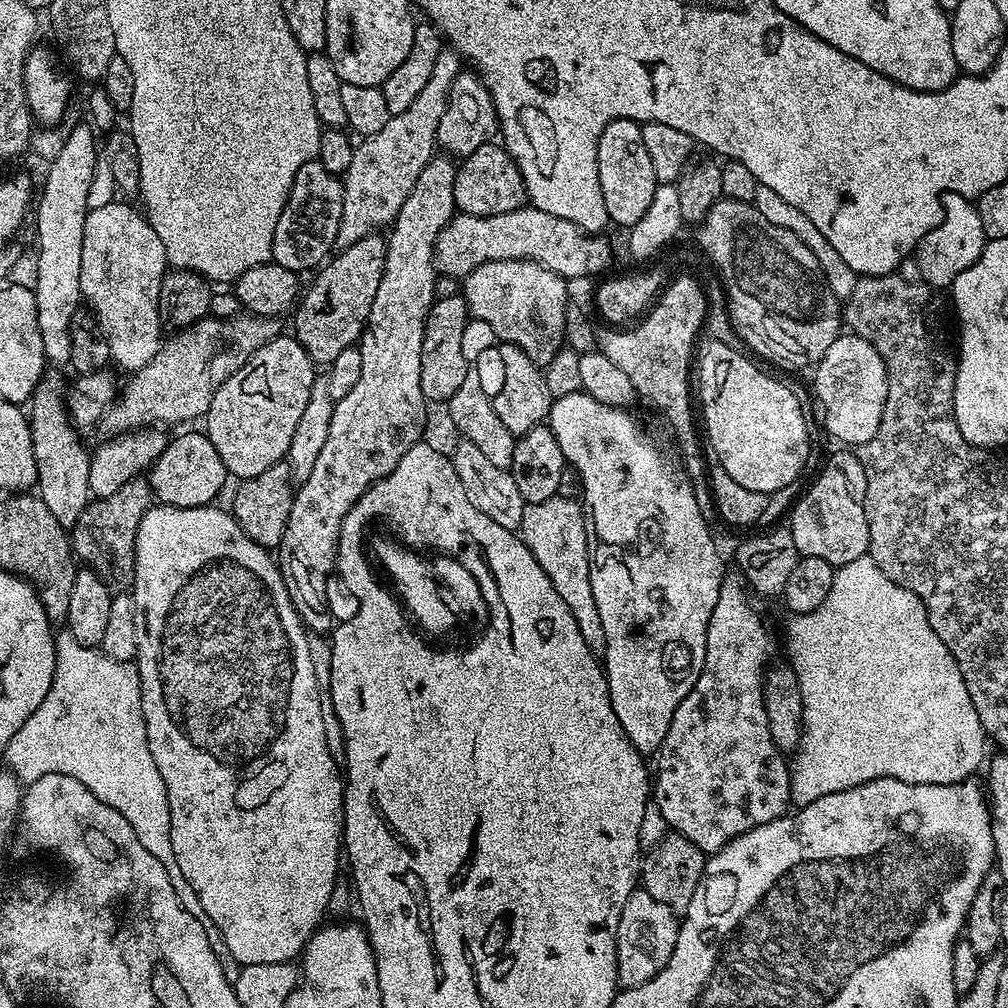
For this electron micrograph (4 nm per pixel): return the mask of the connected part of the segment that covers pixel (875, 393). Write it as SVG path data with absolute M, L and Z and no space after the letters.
M842 334L834 342L834 346L830 346L830 350L826 350L820 363L815 365L814 372L816 372L814 396L819 407L821 409L824 407L822 424L826 432L826 427L828 427L829 434L834 439L841 440L844 443L841 445L844 446L859 446L870 442L870 438L874 438L874 434L878 434L878 426L882 422L882 410L886 406L888 397L888 371L878 350L874 350L874 346L870 346L870 342L866 342L861 336Z

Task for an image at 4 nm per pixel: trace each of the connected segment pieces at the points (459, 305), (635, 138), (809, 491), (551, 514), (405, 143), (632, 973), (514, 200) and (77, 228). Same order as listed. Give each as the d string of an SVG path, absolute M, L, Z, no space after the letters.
M463 295L454 298L442 298L433 303L428 311L424 337L422 338L422 394L425 401L440 400L446 402L466 382L470 362L462 354L462 330L470 319L468 304Z
M615 120L604 127L602 138L598 138L596 169L609 221L621 224L624 230L630 229L650 208L658 185L654 161L646 150L646 142L642 142L642 127L637 121Z
M840 450L832 457L823 461L818 475L813 479L809 488L803 489L802 495L792 505L790 517L790 531L794 538L794 546L801 556L813 556L823 558L834 566L854 562L854 558L862 558L868 555L868 523L866 522L866 510L864 509L864 495L866 494L866 474L862 470L862 462L859 455L852 450Z
M554 495L546 502L525 504L518 535L524 541L524 545L534 554L538 566L542 566L542 570L546 570L546 578L550 578L554 590L558 590L562 602L566 602L566 606L570 606L570 610L574 614L574 622L578 622L578 630L582 634L582 638L586 638L586 646L590 646L592 651L597 654L603 653L606 646L606 634L602 630L602 618L598 618L598 606L594 604L594 590L590 590L590 566L592 565L590 525L581 501Z
M441 47L438 62L434 66L434 74L430 74L430 82L426 82L422 94L418 94L418 98L414 98L414 103L406 110L402 110L402 114L390 117L386 126L382 126L382 130L378 130L378 134L365 136L355 145L354 158L342 177L344 186L342 222L338 222L335 245L337 249L349 248L354 246L354 242L373 235L377 230L387 229L395 220L398 210L402 210L402 202L406 202L406 198L410 198L410 190L414 190L414 182L418 182L418 174L422 174L422 170L432 161L433 155L437 151L438 122L442 122L442 114L446 114L448 95L454 86L456 75L461 71L462 57L455 48Z
M637 890L626 898L626 906L622 906L622 918L618 918L618 934L616 935L616 978L621 989L642 986L658 970L662 970L670 962L670 954L674 954L674 942L678 942L680 920L666 902L658 902L658 898L650 898L650 894Z
M493 142L480 146L474 154L463 159L456 171L454 200L463 215L493 217L494 214L510 214L510 210L525 207L528 191L508 149Z
M84 122L84 124L72 124L68 129L68 137L62 145L62 150L59 151L58 156L47 165L48 173L44 176L44 189L39 189L38 199L34 204L34 216L36 212L36 244L34 244L34 251L38 254L38 282L35 286L36 305L38 306L38 334L42 334L42 350L44 351L45 361L49 365L65 364L70 361L70 321L74 318L74 314L78 311L82 304L82 297L80 294L80 271L82 270L82 234L86 226L86 218L88 217L87 195L90 189L90 182L94 179L94 172L98 161L98 139L97 133L94 131L91 123Z

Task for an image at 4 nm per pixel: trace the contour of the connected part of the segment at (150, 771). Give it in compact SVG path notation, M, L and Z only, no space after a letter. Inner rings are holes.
M66 630L57 631L55 638L56 665L54 666L54 678L50 682L50 690L46 690L46 698L42 698L42 706L38 706L38 710L34 710L34 714L30 714L30 718L26 718L26 722L22 722L22 726L16 731L14 738L10 738L10 742L2 754L2 760L8 763L5 764L7 771L13 772L24 786L42 778L42 774L66 774L70 778L78 778L78 782L82 782L82 786L86 786L86 790L90 790L90 794L94 794L94 798L98 798L98 802L106 802L106 806L110 806L110 810L118 810L118 814L122 814L122 818L126 818L126 822L130 822L134 834L138 834L138 842L142 842L142 846L146 846L146 850L150 850L150 854L154 854L154 858L158 858L158 862L162 862L167 876L170 877L170 886L174 886L174 894L178 894L178 902L182 907L197 914L202 913L202 902L198 902L198 894L194 894L190 882L186 882L181 868L178 867L178 862L174 862L174 846L170 846L170 798L166 794L166 782L162 782L162 774L158 774L158 766L154 766L154 754L150 754L150 742L146 742L146 722L142 718L140 675L135 663L118 662L114 658L104 655L99 647L91 648L78 642L78 638L74 638L74 634L70 634Z

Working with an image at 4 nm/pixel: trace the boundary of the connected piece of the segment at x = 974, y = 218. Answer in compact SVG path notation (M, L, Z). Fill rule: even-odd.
M945 192L943 202L942 222L938 222L934 230L930 230L920 239L914 253L914 268L916 272L920 271L919 279L933 290L951 289L954 278L958 278L958 274L962 274L966 266L974 266L974 262L978 262L986 243L980 209L969 197Z

